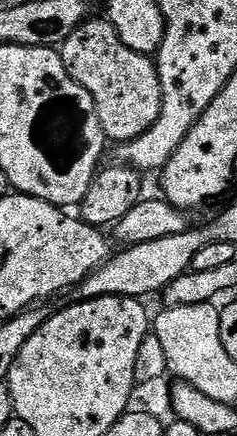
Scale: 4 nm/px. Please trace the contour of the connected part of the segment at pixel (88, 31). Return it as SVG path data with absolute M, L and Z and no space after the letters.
M105 17L93 18L82 22L80 28L76 28L76 32L72 32L72 36L68 36L68 40L60 48L64 68L72 76L72 80L76 80L76 84L80 84L86 89L88 96L92 96L96 104L96 116L100 116L100 128L107 139L114 144L131 142L144 136L160 116L162 85L158 67L151 55L132 52L132 48L128 48L128 44L120 40L116 28L109 20Z

